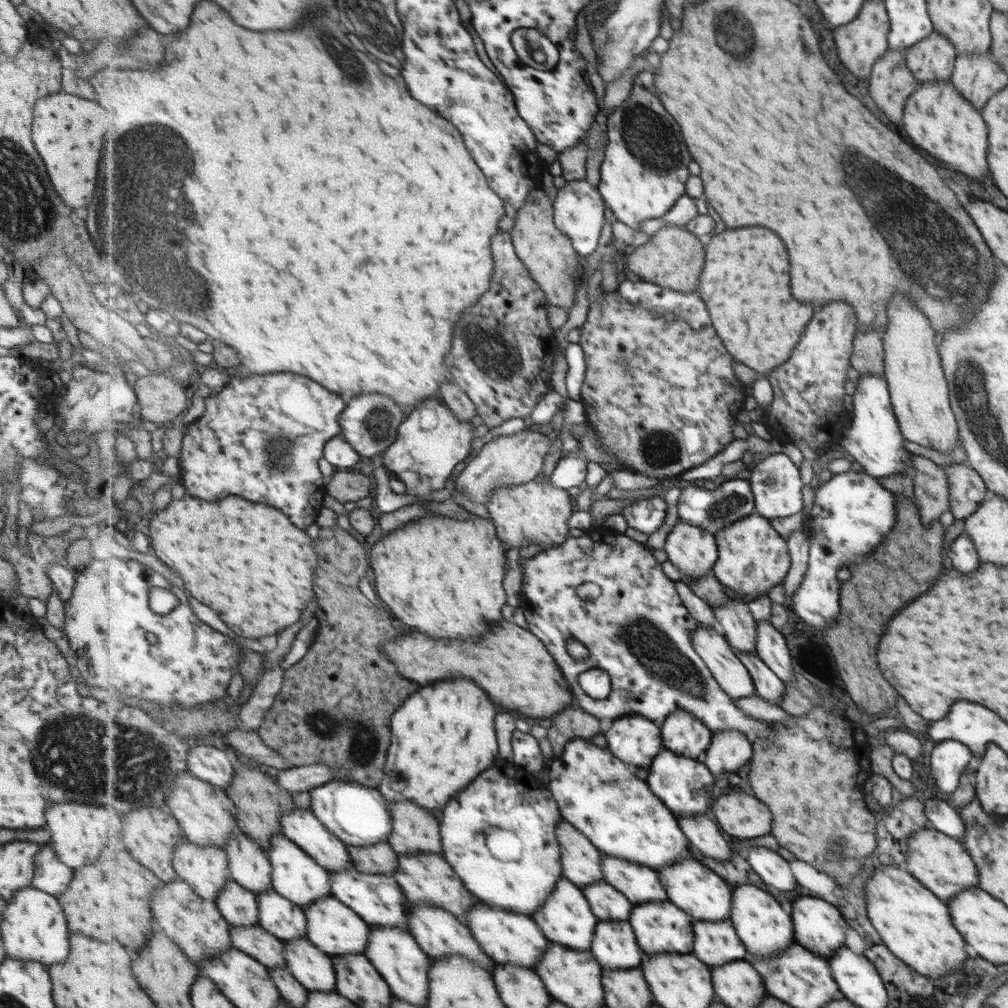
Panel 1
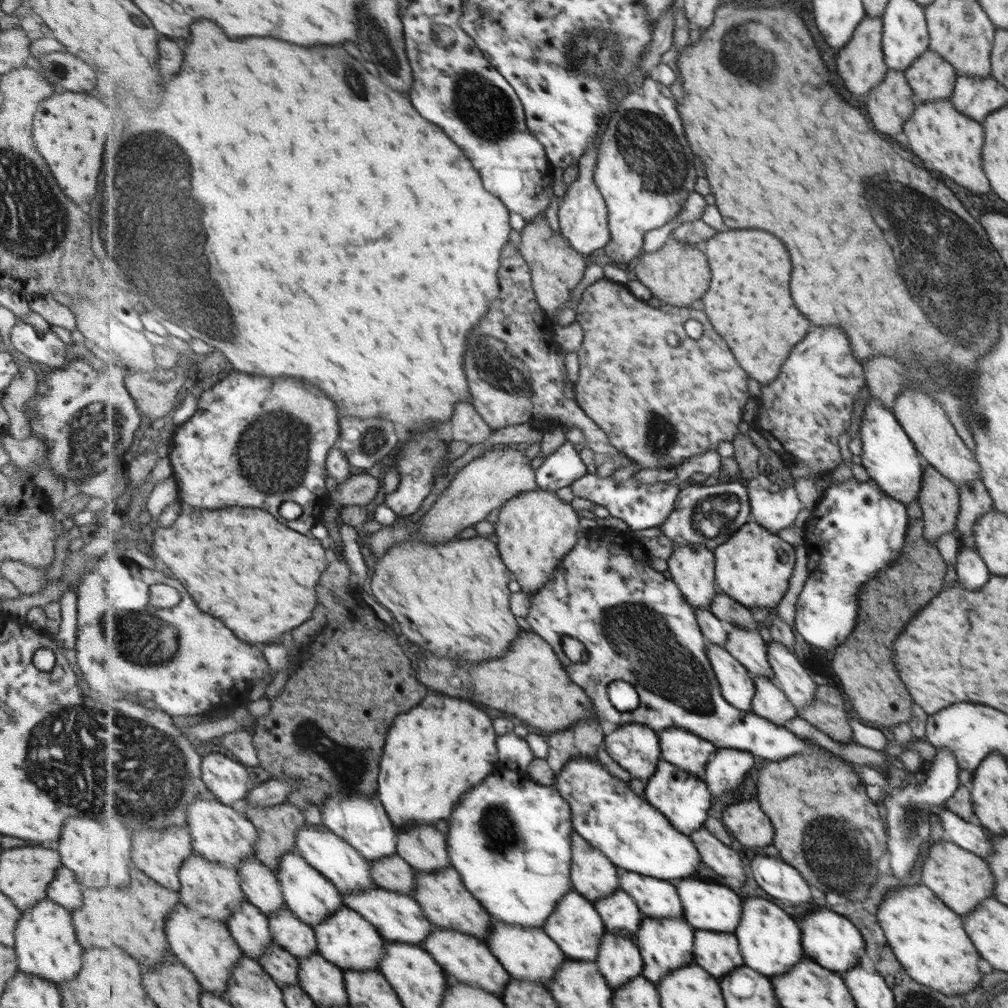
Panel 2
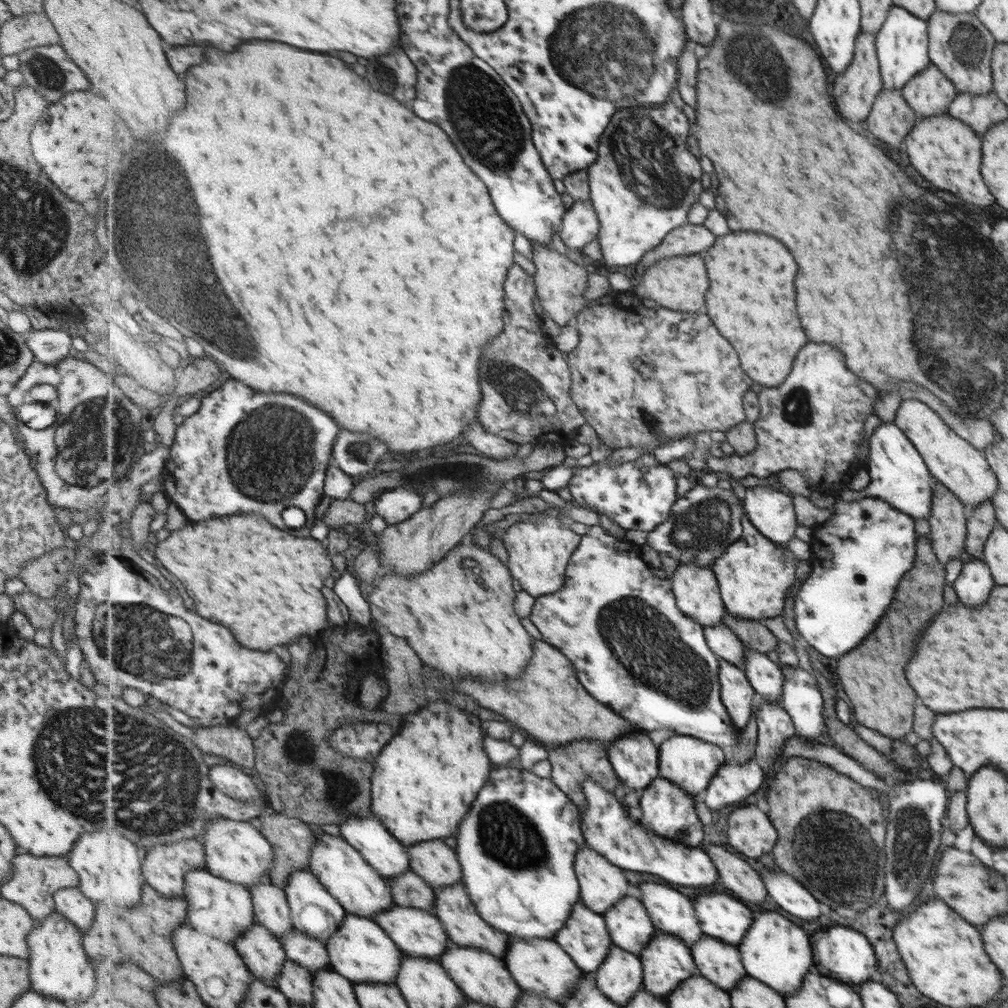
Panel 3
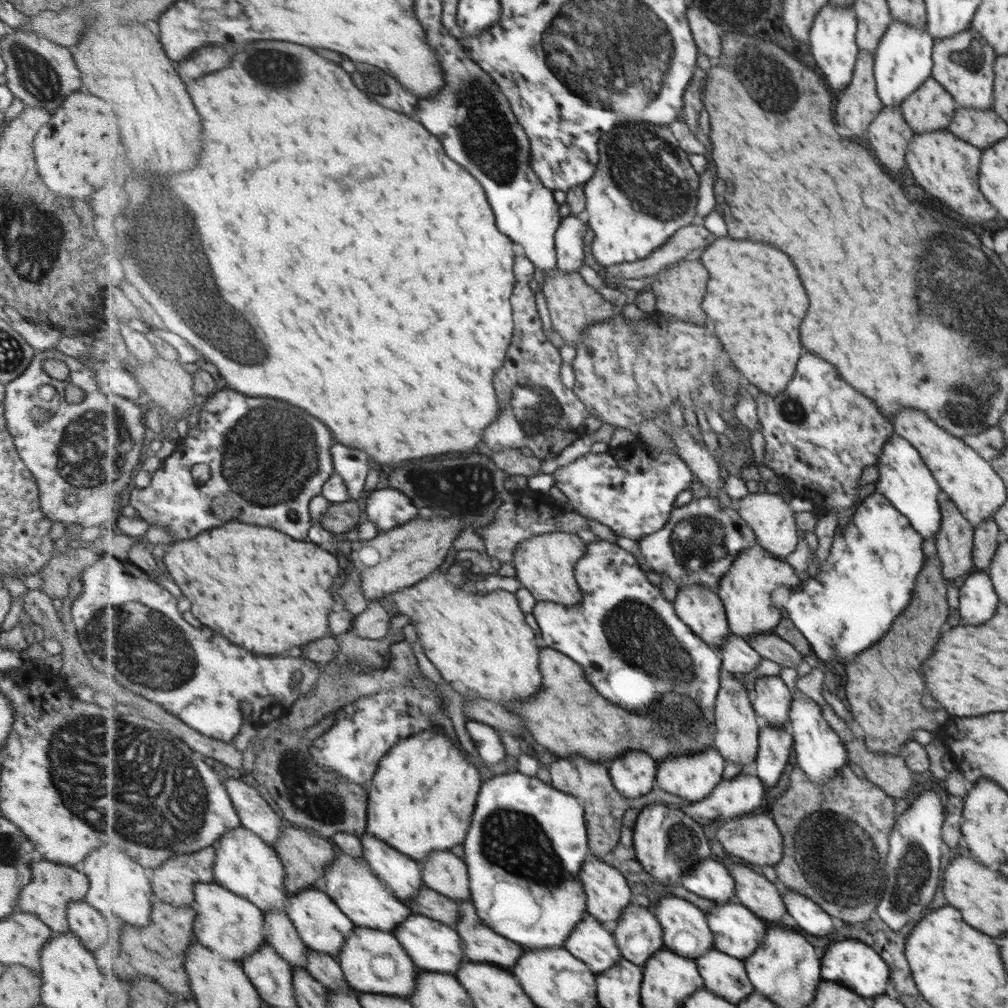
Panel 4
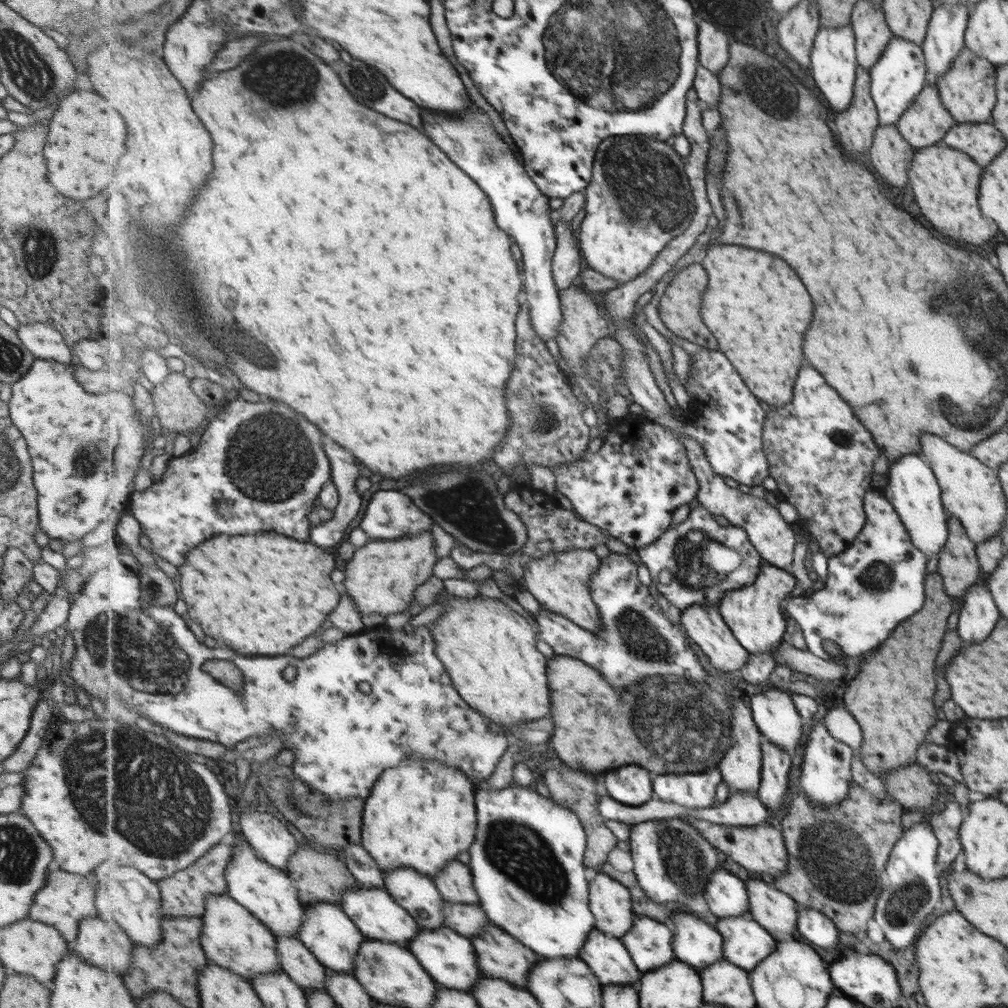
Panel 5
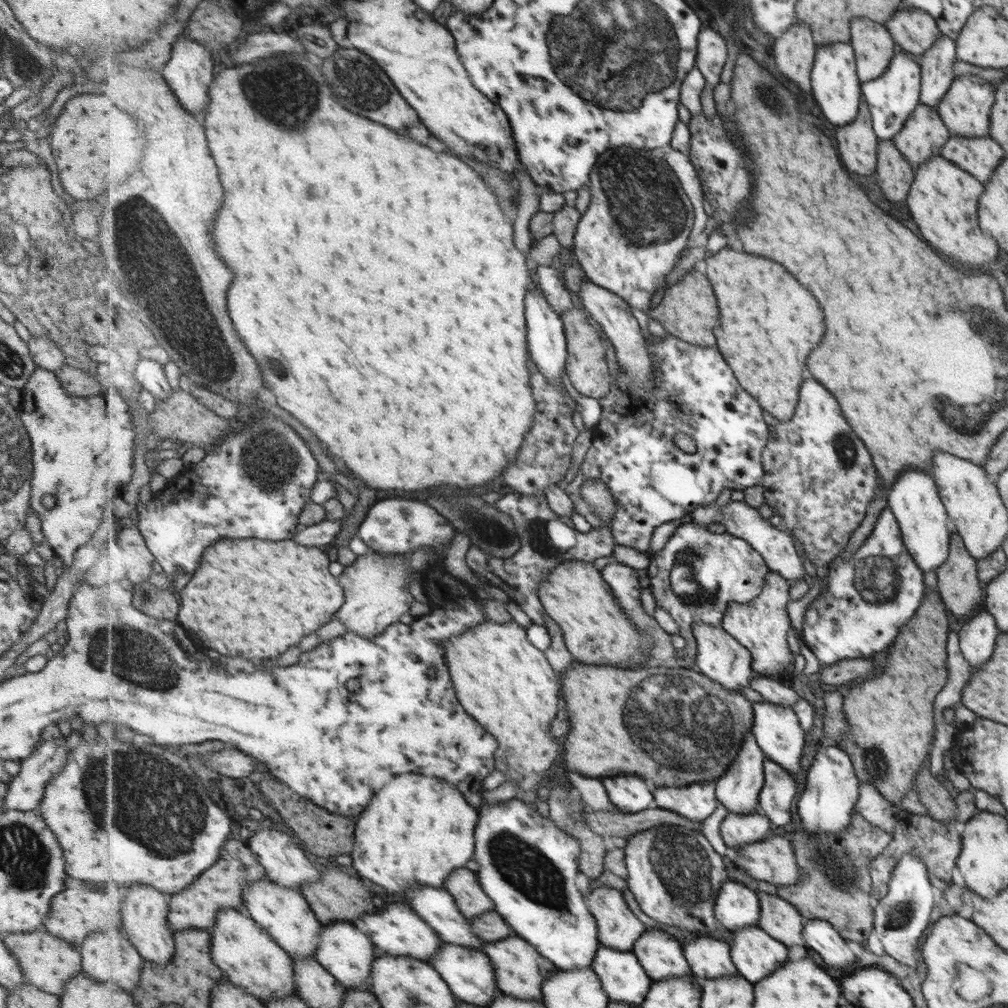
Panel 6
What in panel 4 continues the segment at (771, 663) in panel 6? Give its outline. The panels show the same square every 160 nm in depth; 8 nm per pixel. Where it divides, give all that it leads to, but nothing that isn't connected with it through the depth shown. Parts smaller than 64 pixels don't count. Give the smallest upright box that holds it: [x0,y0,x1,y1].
[717,542,797,640]

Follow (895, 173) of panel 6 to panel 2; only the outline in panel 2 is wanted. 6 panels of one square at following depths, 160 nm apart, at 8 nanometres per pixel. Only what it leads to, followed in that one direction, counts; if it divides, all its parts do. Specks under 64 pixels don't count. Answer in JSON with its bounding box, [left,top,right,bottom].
[865,69,914,134]

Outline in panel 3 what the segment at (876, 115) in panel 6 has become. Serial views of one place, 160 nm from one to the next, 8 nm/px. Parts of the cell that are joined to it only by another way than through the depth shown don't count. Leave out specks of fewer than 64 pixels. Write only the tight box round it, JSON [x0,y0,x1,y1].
[875,6,931,89]

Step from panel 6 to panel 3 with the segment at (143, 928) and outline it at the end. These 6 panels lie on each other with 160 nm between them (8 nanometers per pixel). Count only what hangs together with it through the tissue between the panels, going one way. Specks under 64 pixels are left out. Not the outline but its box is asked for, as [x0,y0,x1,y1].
[66,830,143,908]

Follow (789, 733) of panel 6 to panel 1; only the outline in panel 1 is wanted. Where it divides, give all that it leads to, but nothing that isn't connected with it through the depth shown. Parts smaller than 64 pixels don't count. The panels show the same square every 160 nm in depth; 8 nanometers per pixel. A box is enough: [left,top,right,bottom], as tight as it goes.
[714,595,758,653]

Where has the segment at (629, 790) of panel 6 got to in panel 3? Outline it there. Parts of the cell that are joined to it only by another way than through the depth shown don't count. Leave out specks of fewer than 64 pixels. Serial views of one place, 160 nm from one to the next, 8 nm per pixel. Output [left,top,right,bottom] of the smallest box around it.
[608,734,660,793]

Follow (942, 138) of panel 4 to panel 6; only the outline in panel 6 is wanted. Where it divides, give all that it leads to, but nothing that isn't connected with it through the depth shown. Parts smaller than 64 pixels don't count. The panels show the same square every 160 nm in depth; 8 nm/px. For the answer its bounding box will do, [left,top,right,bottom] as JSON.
[907,155,999,266]

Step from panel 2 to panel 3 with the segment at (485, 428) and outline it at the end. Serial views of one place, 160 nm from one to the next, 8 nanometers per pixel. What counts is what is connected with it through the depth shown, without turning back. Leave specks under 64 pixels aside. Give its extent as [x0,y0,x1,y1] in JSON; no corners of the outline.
[465,421,518,460]

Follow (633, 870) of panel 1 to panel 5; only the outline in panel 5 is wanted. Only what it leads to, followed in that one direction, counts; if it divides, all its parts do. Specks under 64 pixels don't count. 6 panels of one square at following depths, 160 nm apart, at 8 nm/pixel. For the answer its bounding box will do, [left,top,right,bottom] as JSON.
[672,912,725,972]

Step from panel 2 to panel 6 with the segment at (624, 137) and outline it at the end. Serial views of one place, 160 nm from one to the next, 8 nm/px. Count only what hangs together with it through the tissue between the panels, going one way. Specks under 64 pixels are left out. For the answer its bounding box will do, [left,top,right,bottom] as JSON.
[573,146,699,345]

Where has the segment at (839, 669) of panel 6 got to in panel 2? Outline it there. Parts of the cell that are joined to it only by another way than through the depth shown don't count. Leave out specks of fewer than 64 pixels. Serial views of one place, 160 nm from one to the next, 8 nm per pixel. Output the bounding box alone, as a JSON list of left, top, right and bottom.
[710,589,759,631]

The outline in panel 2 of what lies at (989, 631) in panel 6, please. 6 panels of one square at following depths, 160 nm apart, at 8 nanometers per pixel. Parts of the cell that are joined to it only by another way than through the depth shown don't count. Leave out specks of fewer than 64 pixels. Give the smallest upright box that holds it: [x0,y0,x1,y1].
[954,544,989,590]

